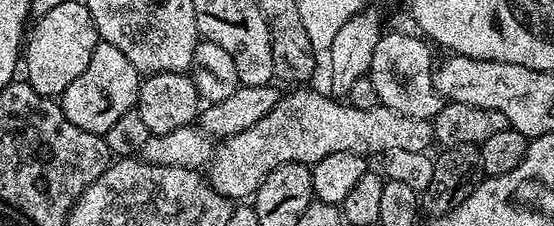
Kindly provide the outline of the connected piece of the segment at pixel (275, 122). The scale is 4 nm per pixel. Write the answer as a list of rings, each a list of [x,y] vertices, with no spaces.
[[[299,86],[288,94],[280,95],[277,106],[261,122],[249,126],[249,130],[241,130],[241,134],[228,136],[214,149],[209,165],[209,179],[213,190],[217,194],[226,196],[232,202],[243,202],[246,198],[254,197],[255,192],[261,186],[261,182],[277,166],[286,164],[305,164],[313,165],[325,154],[337,154],[338,152],[352,152],[364,158],[371,158],[374,152],[386,154],[398,148],[427,152],[430,144],[436,143],[435,125],[430,120],[421,118],[409,118],[397,114],[393,110],[382,106],[373,110],[357,110],[351,104],[340,102],[330,95],[322,96],[319,92],[314,92],[311,86]]]

